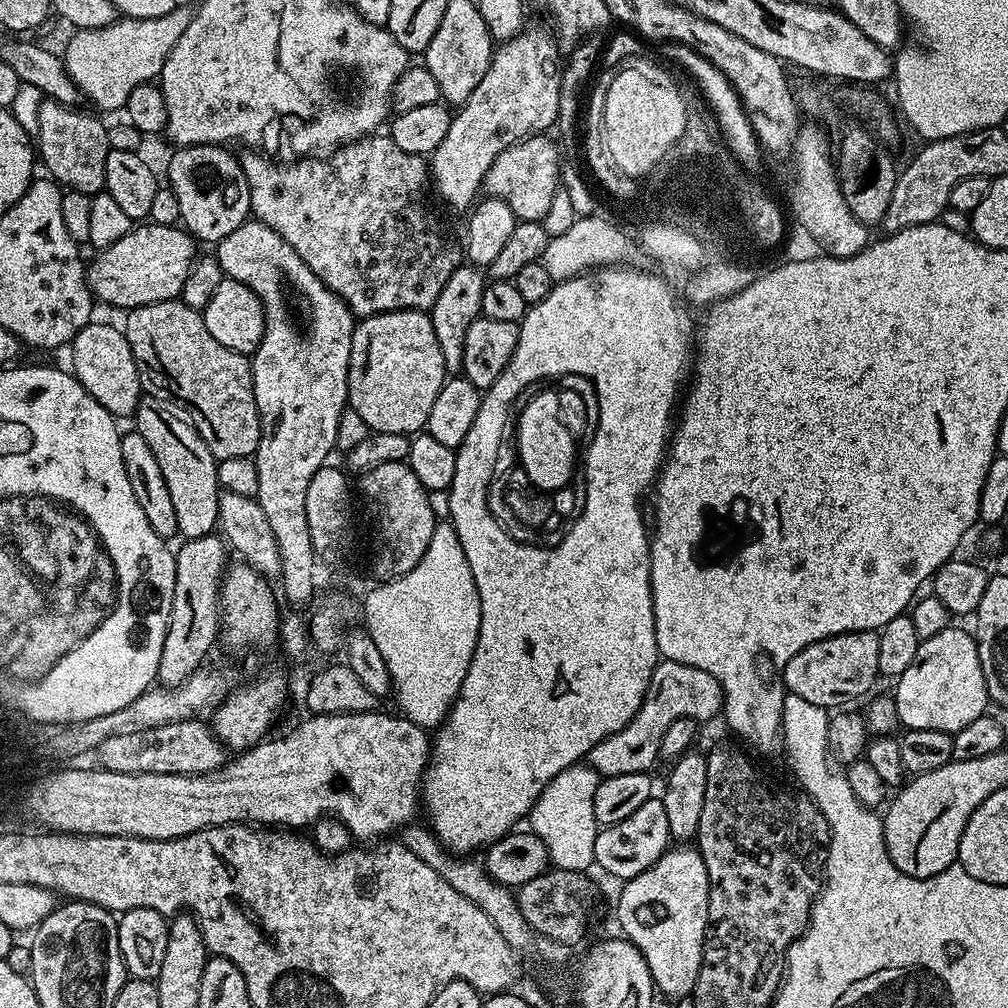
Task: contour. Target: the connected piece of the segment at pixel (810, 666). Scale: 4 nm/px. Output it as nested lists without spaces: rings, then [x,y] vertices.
[[[847,632],[798,650],[798,654],[794,654],[784,667],[784,687],[788,692],[798,694],[798,698],[814,702],[814,706],[836,710],[851,705],[851,700],[859,696],[867,697],[873,691],[872,683],[879,676],[877,633]]]

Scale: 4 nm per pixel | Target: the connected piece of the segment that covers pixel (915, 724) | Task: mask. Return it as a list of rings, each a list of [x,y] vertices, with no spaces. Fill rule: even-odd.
[[[949,626],[942,634],[934,634],[934,638],[921,640],[918,654],[914,654],[914,662],[906,666],[901,676],[895,677],[896,692],[894,699],[900,724],[905,729],[942,730],[955,734],[962,730],[974,718],[985,715],[989,711],[990,701],[986,690],[986,678],[982,678],[982,662],[978,662],[978,646],[975,635],[964,628]]]

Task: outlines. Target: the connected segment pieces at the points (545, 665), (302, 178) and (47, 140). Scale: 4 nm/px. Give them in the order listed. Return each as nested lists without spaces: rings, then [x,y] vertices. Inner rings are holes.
[[[628,266],[594,268],[568,280],[561,280],[537,304],[529,307],[524,313],[524,319],[519,321],[518,342],[506,370],[502,370],[502,374],[498,374],[496,381],[481,395],[474,426],[470,426],[470,434],[466,434],[464,443],[456,449],[454,482],[447,490],[450,498],[450,522],[458,534],[458,542],[462,542],[466,562],[470,562],[470,574],[474,574],[474,582],[478,586],[480,633],[474,658],[470,658],[470,670],[466,670],[466,678],[458,690],[456,700],[444,723],[435,729],[434,747],[422,781],[422,808],[423,811],[424,808],[428,811],[427,823],[436,839],[452,854],[472,854],[475,848],[487,849],[495,840],[507,836],[519,825],[516,823],[523,821],[532,811],[540,792],[555,776],[572,764],[581,763],[588,751],[602,742],[602,738],[622,730],[622,726],[626,726],[642,706],[644,695],[650,686],[652,671],[658,663],[650,586],[650,532],[647,527],[644,529],[640,495],[644,488],[651,489],[655,485],[664,463],[674,431],[674,413],[694,360],[694,328],[692,332],[692,320],[684,309],[685,301],[672,293],[672,288],[663,280],[663,275],[655,276],[652,272],[639,272],[636,268],[624,267]],[[572,368],[576,368],[576,372],[588,372],[588,376],[596,380],[596,388],[600,388],[600,432],[596,432],[596,444],[592,444],[592,456],[588,456],[588,512],[584,512],[584,520],[576,524],[576,532],[572,532],[572,536],[564,540],[564,548],[556,548],[556,552],[532,552],[532,548],[516,548],[516,544],[512,544],[512,540],[508,540],[508,536],[504,536],[504,532],[500,532],[500,528],[492,524],[492,516],[484,512],[484,480],[480,480],[476,488],[468,488],[468,468],[488,468],[488,464],[492,464],[492,444],[496,444],[496,436],[492,436],[492,440],[484,436],[484,432],[492,428],[488,420],[504,420],[504,404],[508,404],[508,400],[512,400],[512,396],[520,392],[520,384],[528,384],[532,376],[544,376],[544,372],[572,372]]]
[[[373,134],[363,136],[361,140],[354,140],[336,149],[327,158],[300,158],[297,164],[288,164],[283,168],[272,160],[248,150],[245,156],[239,157],[240,165],[244,167],[244,173],[250,186],[250,198],[252,199],[252,212],[255,219],[268,224],[280,235],[283,240],[290,242],[294,250],[315,272],[320,274],[320,279],[352,309],[357,317],[376,316],[379,312],[395,312],[398,308],[414,308],[417,310],[431,310],[438,294],[442,292],[442,286],[446,284],[446,278],[455,270],[462,260],[462,252],[444,237],[440,229],[440,220],[436,216],[428,216],[428,204],[424,201],[424,187],[430,184],[430,168],[423,156],[411,156],[406,150],[398,150],[391,135]]]
[[[44,98],[36,112],[36,132],[40,135],[38,150],[48,167],[47,175],[57,184],[74,192],[95,194],[104,188],[106,158],[110,151],[108,132],[96,116],[79,112],[76,106],[60,104],[54,99]]]

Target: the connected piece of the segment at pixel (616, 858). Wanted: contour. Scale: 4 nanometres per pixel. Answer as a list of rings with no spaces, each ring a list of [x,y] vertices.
[[[653,798],[642,802],[630,818],[622,818],[622,822],[605,824],[597,831],[594,842],[596,864],[604,872],[617,876],[620,882],[633,880],[642,870],[654,866],[661,854],[670,847],[670,822],[666,822],[666,806],[663,799]]]

